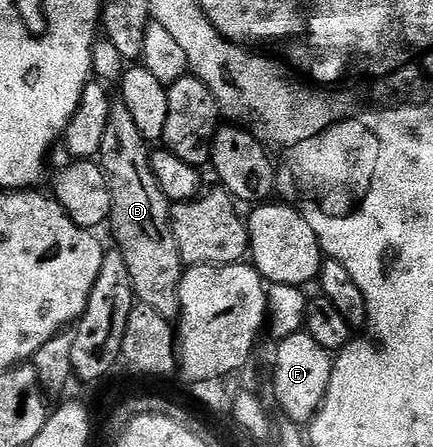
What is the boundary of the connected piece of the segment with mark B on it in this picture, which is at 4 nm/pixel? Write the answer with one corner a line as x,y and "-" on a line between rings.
114,102
111,118
107,118
107,131
103,134
99,157
99,167
111,194
107,224
113,227
113,236
117,239
116,251
121,252
123,262
127,262
134,297
173,322
181,314
179,286
183,265
179,246
175,246
175,234
171,234
171,201
163,194
151,170
150,155
150,145
143,134
139,134
127,106

